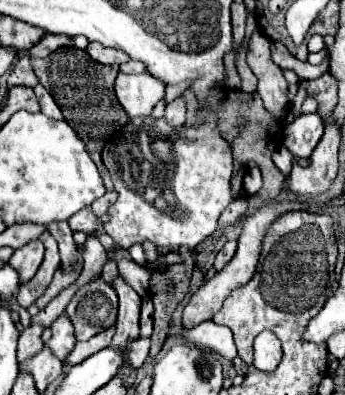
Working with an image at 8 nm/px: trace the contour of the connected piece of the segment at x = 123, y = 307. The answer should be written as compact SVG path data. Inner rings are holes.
M120 274L112 280L112 286L120 298L118 322L116 322L116 334L112 338L112 346L118 346L126 352L126 344L136 340L140 334L140 302L142 302L142 298Z

